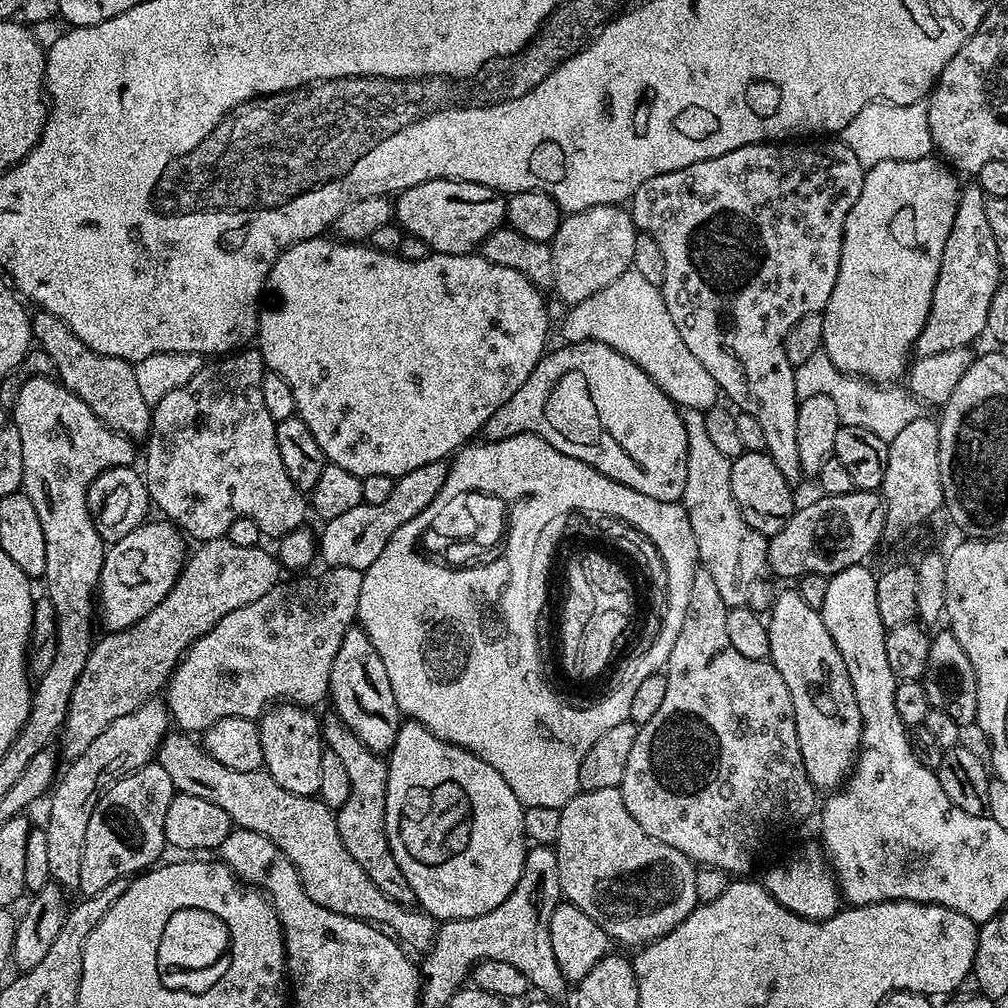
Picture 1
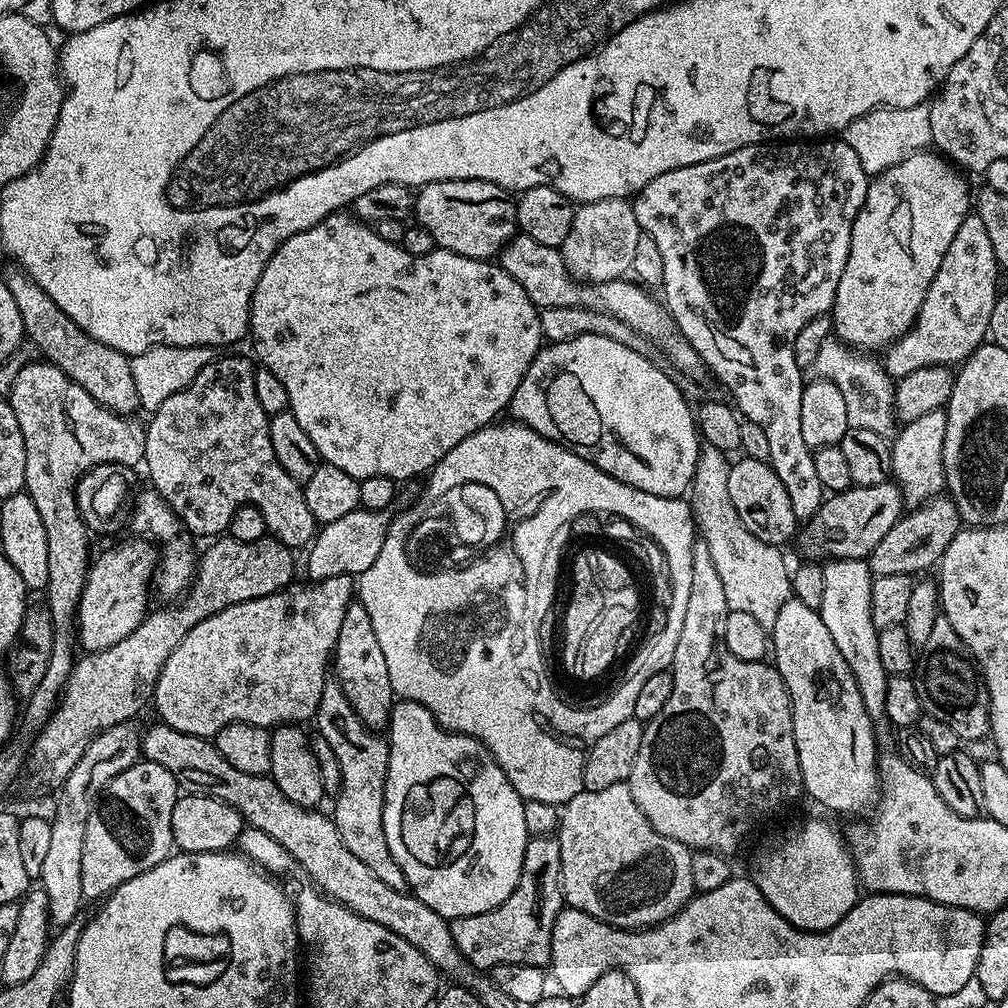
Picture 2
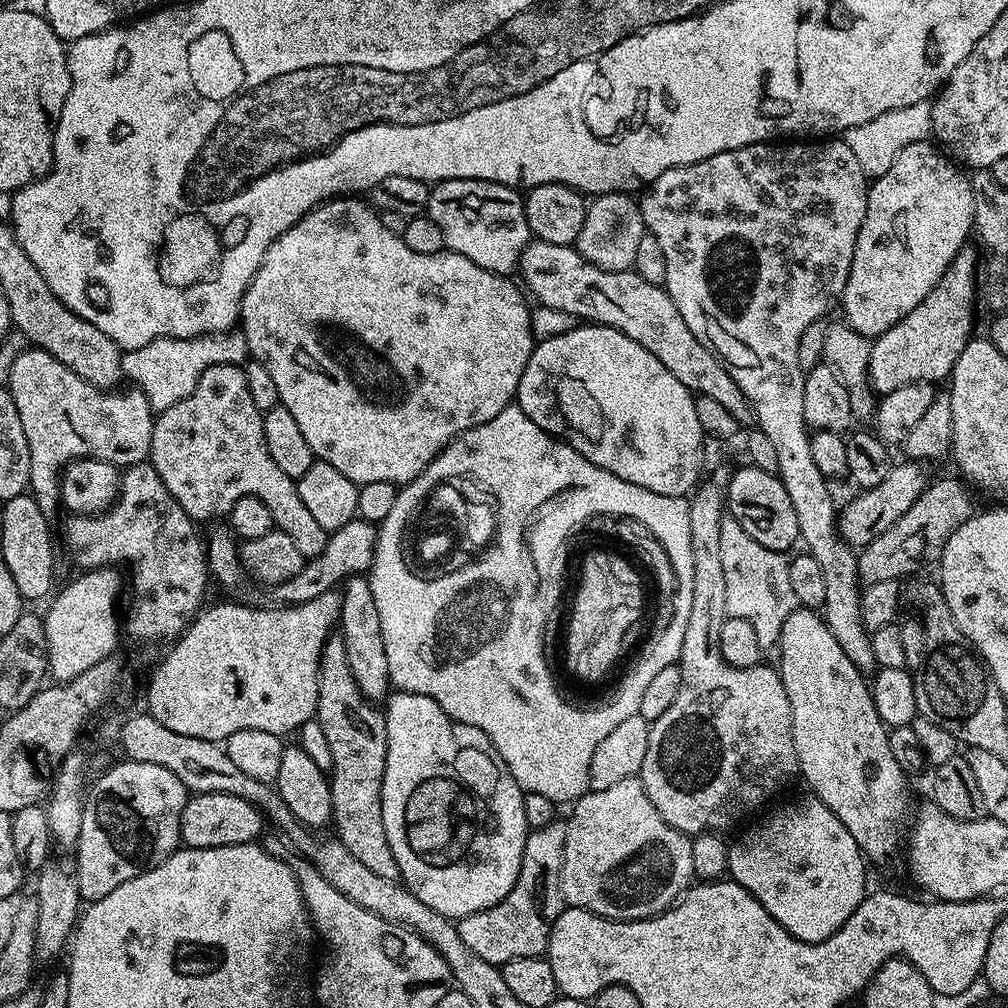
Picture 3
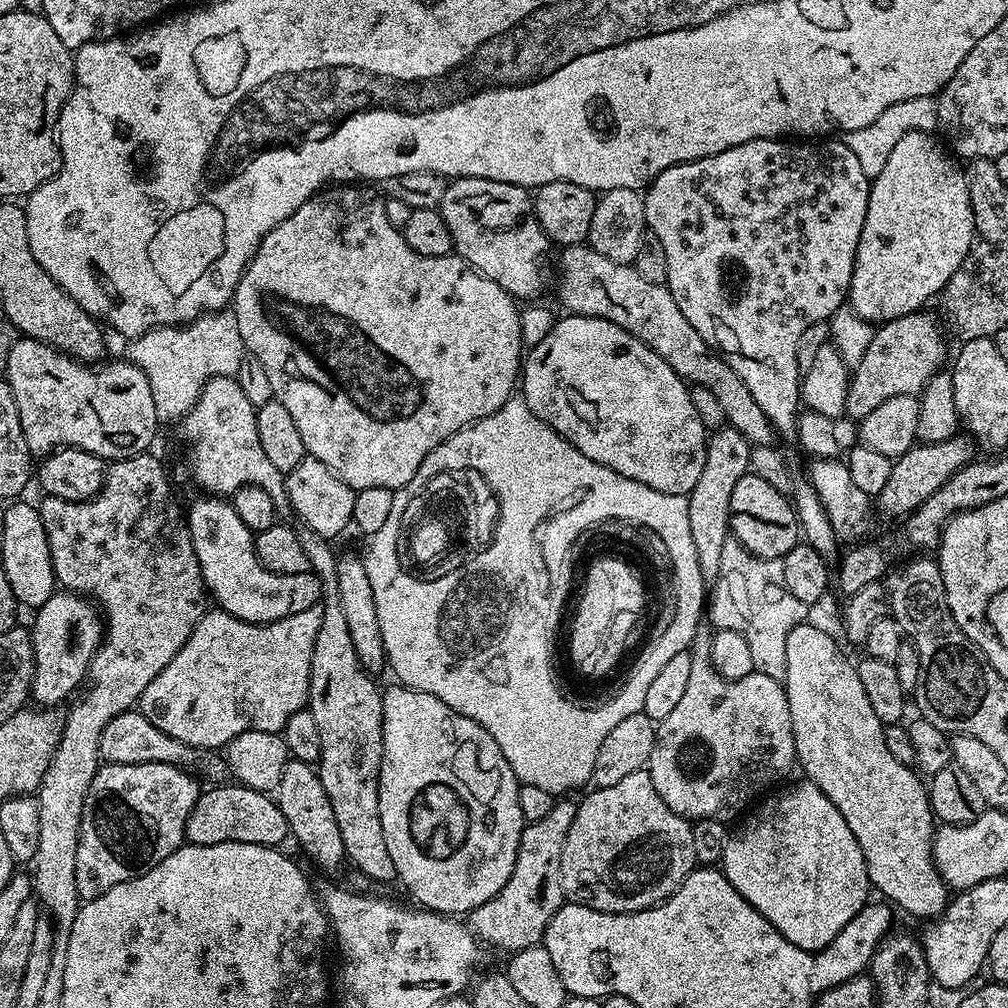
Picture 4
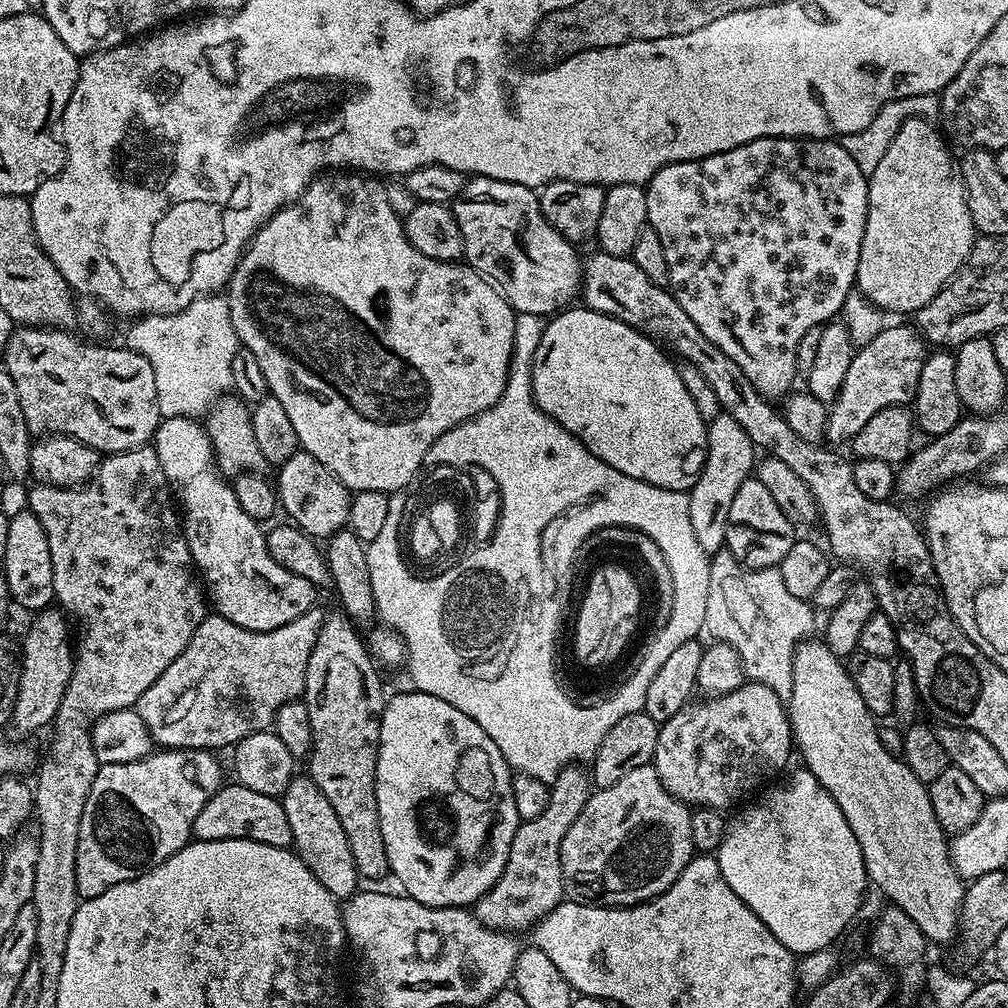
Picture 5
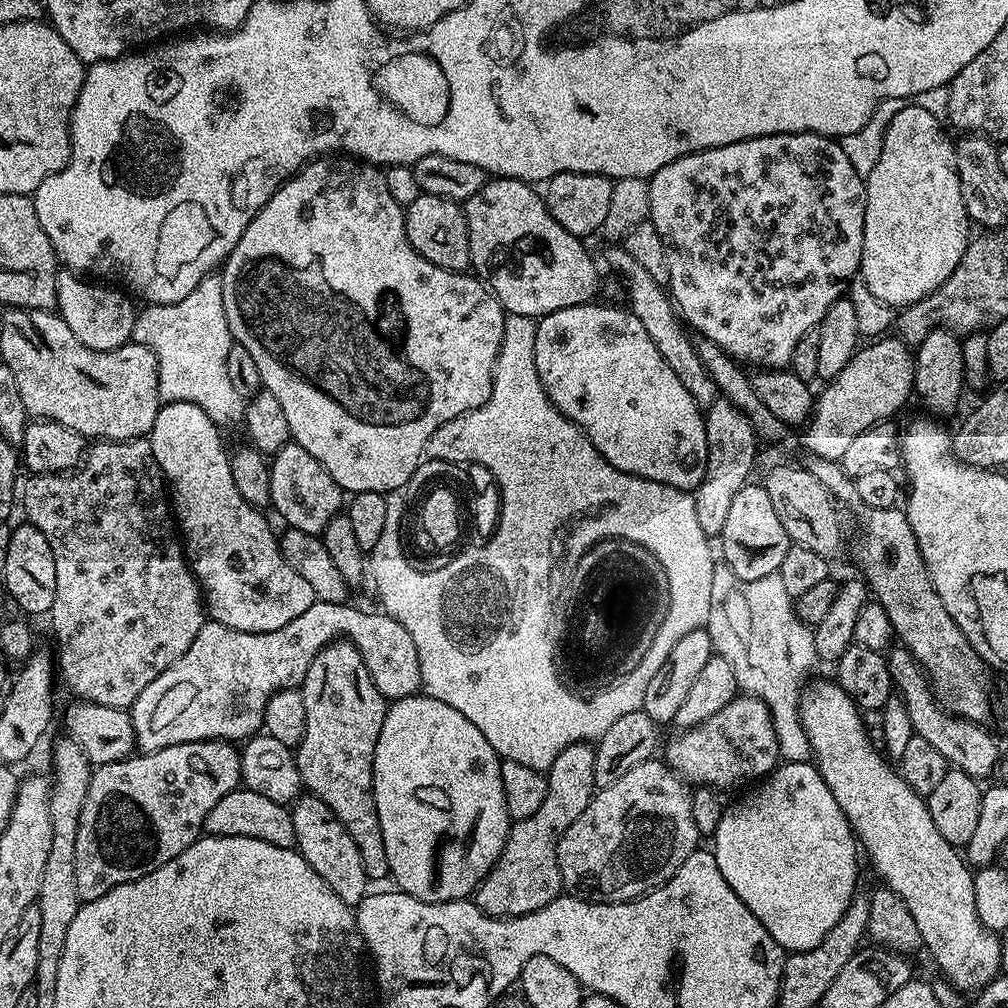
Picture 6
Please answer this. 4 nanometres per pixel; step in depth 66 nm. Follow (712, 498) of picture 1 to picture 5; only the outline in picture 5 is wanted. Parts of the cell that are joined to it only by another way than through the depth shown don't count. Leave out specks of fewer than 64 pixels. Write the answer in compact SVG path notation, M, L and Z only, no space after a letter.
M721 550L711 557L712 565L710 566L710 595L706 597L706 622L704 623L707 635L712 635L713 641L724 640L730 646L734 646L734 650L738 650L738 658L742 658L742 666L744 667L745 677L753 684L765 684L781 698L787 698L792 692L792 683L794 682L794 654L796 647L804 643L813 635L812 632L816 628L816 616L813 605L806 600L794 598L794 594L790 594L790 590L786 590L786 586L782 583L782 574L779 567L775 568L743 568L741 564L734 558L734 554L730 554L727 550Z

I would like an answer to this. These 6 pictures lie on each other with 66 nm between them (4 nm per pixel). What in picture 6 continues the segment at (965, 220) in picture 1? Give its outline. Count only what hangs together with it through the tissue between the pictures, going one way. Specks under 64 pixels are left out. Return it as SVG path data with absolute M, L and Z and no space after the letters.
M876 338L865 343L855 354L852 360L842 366L842 370L833 380L827 381L823 385L824 389L818 392L814 400L812 415L807 421L804 432L804 444L812 451L811 455L817 460L839 461L842 454L846 454L846 449L850 447L850 442L862 430L874 427L875 424L888 422L893 419L892 415L914 396L914 370L916 361L909 345L899 338Z

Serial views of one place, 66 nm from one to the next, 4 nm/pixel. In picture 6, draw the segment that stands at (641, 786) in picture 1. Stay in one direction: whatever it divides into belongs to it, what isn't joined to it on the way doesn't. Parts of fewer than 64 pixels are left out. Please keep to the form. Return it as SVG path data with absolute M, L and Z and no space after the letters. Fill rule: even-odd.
M717 398L704 412L706 426L706 470L702 482L694 490L696 501L694 510L698 510L698 523L709 538L719 537L722 526L726 526L726 517L738 490L749 483L752 467L756 464L756 431L750 426L746 414L738 410L728 400ZM737 695L714 718L706 718L693 728L685 728L668 744L666 763L681 780L692 786L725 790L747 780L759 781L777 767L781 759L778 734L766 702L757 696Z

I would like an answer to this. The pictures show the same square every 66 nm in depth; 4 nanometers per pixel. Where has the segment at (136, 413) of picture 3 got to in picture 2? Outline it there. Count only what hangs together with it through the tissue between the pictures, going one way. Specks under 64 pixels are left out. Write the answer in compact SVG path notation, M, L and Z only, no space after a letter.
M47 362L27 364L18 370L13 389L6 398L12 403L14 418L18 418L22 442L26 442L24 491L34 498L34 506L38 506L42 526L46 526L46 550L50 550L46 607L52 616L54 646L50 666L46 666L46 678L38 682L34 694L26 698L28 705L22 708L24 728L29 734L35 734L52 717L78 659L77 653L72 651L78 648L76 611L90 567L90 533L76 505L76 484L82 474L99 464L139 465L146 450L146 434L143 423L132 420L136 418L131 415L106 410L106 406L94 402L82 386L66 378L58 366Z

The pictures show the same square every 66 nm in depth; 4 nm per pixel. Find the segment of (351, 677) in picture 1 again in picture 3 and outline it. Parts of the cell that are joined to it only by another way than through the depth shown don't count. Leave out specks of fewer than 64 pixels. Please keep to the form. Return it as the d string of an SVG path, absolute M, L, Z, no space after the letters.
M367 575L350 576L343 581L338 634L344 640L346 662L350 664L350 674L358 684L358 690L370 701L383 701L390 692L386 642L382 638L382 622L378 622L378 606L374 606L374 593L370 590Z

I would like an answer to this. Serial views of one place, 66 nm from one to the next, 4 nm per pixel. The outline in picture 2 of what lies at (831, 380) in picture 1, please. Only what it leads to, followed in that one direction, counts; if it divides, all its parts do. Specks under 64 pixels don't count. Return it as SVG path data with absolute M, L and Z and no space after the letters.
M835 335L826 338L818 350L818 358L814 358L811 371L819 379L832 380L838 390L842 390L842 398L846 398L846 418L850 428L858 430L874 430L874 434L888 438L897 431L898 421L894 415L892 399L896 393L893 377L884 371L879 359L871 360L871 355L860 350L853 350Z

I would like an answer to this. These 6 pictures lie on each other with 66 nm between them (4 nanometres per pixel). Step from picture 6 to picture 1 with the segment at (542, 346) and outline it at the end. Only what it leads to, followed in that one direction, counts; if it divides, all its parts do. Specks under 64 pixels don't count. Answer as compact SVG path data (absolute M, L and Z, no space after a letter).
M593 340L575 343L543 356L530 378L514 390L514 398L490 414L482 429L483 439L501 440L529 432L550 442L554 450L578 462L586 462L586 466L600 471L606 478L614 478L614 482L638 490L638 494L658 498L658 502L683 501L688 447L681 409L652 381L650 374L630 362L630 358L618 354L618 350Z

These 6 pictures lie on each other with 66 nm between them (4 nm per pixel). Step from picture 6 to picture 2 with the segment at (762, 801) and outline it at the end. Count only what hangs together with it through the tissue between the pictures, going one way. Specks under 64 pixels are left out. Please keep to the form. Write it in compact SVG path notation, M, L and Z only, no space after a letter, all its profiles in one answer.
M808 820L789 840L781 842L777 848L772 848L768 856L764 856L756 864L756 869L750 872L751 880L756 883L758 890L790 922L795 928L801 928L803 932L829 932L830 929L855 906L862 892L862 885L856 874L856 863L852 860L851 851L845 837L832 824L824 820Z

